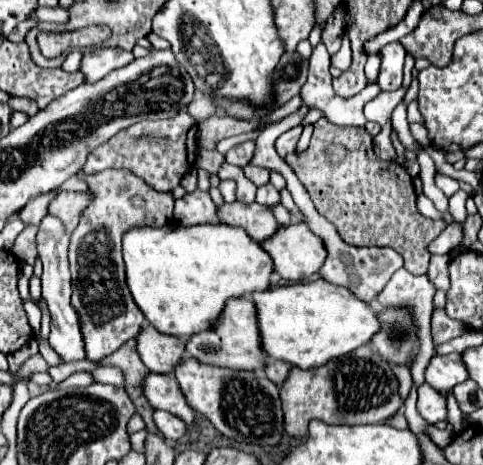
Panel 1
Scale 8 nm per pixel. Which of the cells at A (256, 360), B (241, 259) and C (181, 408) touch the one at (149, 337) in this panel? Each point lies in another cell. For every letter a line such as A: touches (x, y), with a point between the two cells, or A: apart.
A: touches (185, 349)
B: touches (166, 333)
C: touches (161, 373)

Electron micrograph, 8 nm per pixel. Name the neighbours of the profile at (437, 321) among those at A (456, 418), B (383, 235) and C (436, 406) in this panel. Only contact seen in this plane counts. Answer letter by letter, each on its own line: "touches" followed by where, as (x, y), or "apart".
A: apart
B: apart
C: apart

